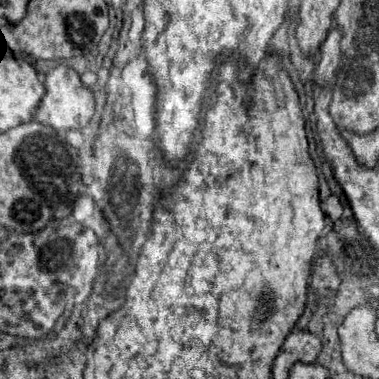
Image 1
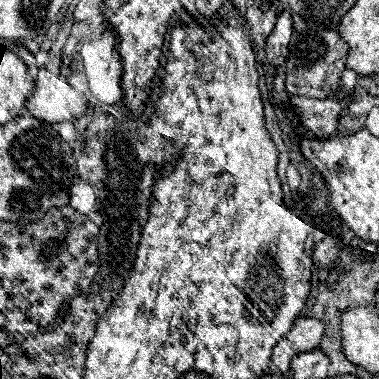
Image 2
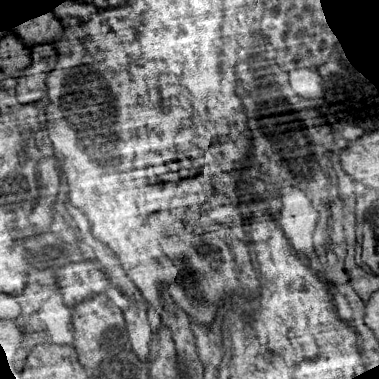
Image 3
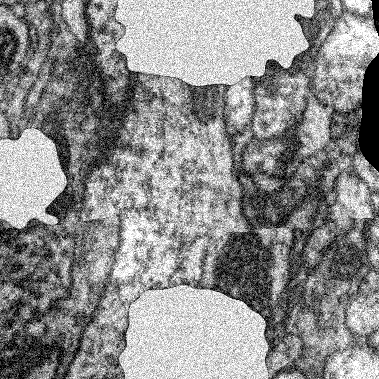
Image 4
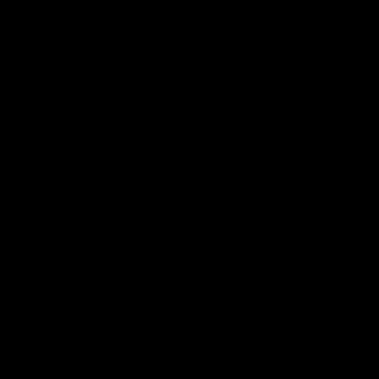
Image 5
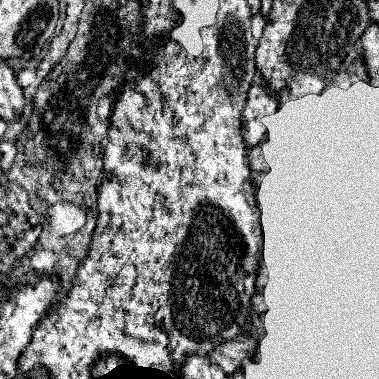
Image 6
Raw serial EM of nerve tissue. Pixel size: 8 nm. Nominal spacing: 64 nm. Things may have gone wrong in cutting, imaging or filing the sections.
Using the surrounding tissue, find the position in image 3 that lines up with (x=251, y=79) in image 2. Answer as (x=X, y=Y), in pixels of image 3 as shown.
(x=146, y=290)

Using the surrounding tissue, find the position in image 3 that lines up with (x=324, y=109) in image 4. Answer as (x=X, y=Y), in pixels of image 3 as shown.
(x=58, y=341)

